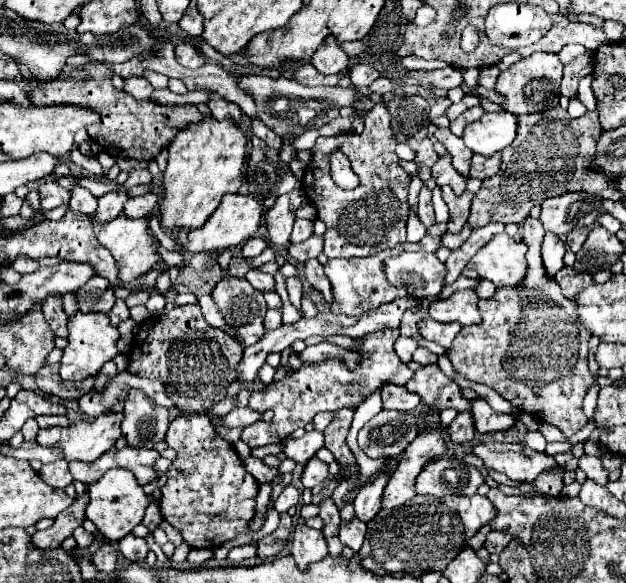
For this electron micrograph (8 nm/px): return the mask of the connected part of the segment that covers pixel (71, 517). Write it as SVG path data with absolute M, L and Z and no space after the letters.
M87 493L83 497L77 497L75 503L71 507L67 507L57 519L55 523L45 529L45 531L35 531L31 535L31 543L33 547L39 547L41 551L45 549L57 549L67 537L71 537L73 529L79 527L85 519L85 505L87 505Z

